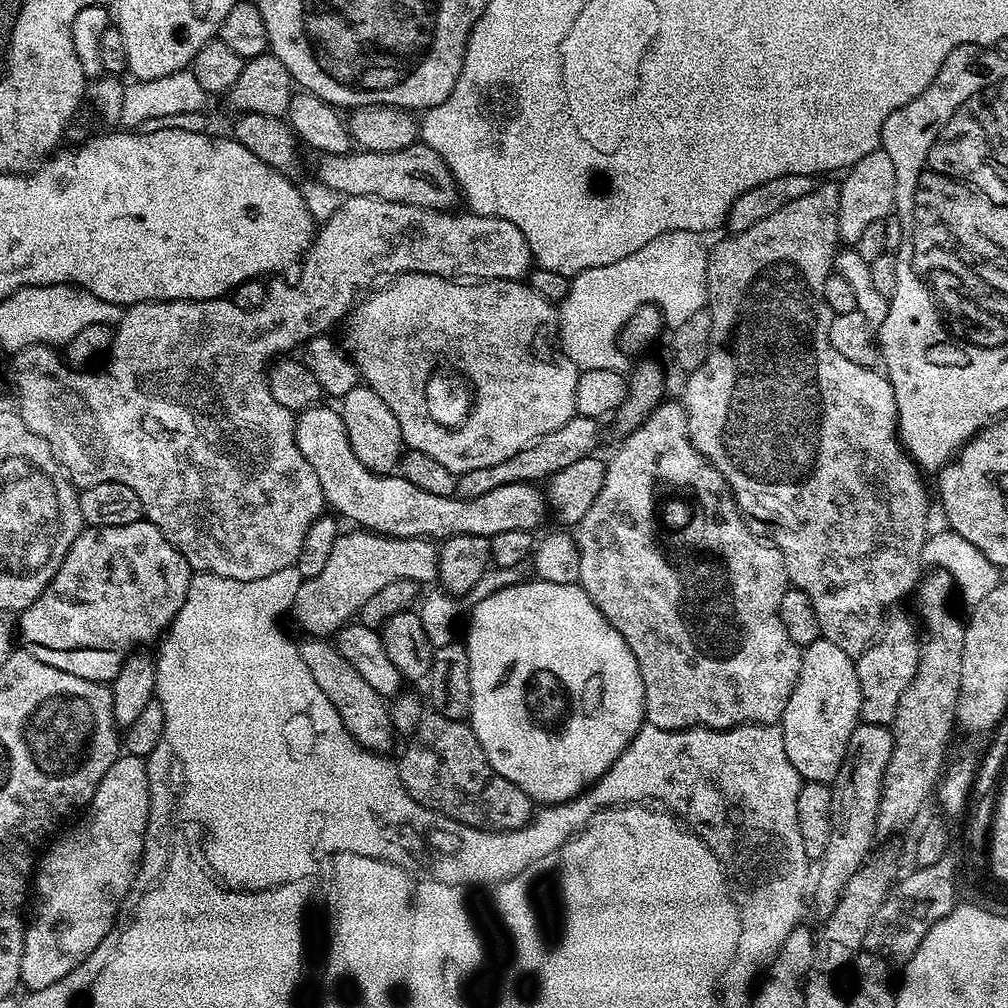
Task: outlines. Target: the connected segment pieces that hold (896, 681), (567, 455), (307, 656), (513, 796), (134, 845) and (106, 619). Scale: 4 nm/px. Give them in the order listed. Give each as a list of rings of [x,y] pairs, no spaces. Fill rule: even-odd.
[[[889,615],[872,645],[855,657],[860,691],[860,720],[865,724],[891,725],[894,714],[898,714],[898,702],[918,670],[922,644],[918,639],[917,621],[913,617],[912,620],[908,616]]]
[[[575,415],[566,422],[566,426],[555,428],[550,434],[538,438],[526,450],[514,454],[514,458],[506,458],[506,462],[498,462],[498,466],[485,466],[479,470],[466,470],[455,477],[455,495],[460,498],[479,498],[489,490],[507,484],[536,484],[547,481],[558,470],[566,470],[578,462],[578,458],[586,458],[597,451],[596,443],[600,440],[599,423],[586,416]]]
[[[308,636],[304,638],[304,641],[299,641],[298,647],[302,654],[302,662],[306,662],[306,666],[310,666],[310,674],[314,674],[314,682],[318,682],[318,686],[322,686],[322,690],[326,690],[326,698],[330,698],[330,702],[334,702],[346,730],[350,730],[353,738],[363,748],[369,748],[372,752],[391,753],[392,739],[397,739],[398,733],[392,724],[392,709],[389,701],[380,696],[378,690],[374,690],[374,686],[370,686],[370,682],[366,682],[366,678],[362,678],[362,674],[358,674],[358,670],[354,670],[354,666],[350,666],[350,662],[346,662],[346,658],[342,658],[342,654],[336,649],[335,643],[331,639]]]
[[[429,711],[409,740],[398,767],[402,786],[414,802],[471,828],[515,832],[531,821],[534,801],[490,766],[471,723]]]
[[[121,754],[116,757],[114,766],[106,770],[102,782],[98,782],[98,790],[86,811],[75,821],[77,824],[52,849],[49,847],[39,857],[34,869],[36,921],[33,924],[31,921],[24,929],[24,953],[20,971],[21,985],[28,992],[41,992],[46,986],[54,986],[58,978],[66,978],[74,966],[98,950],[106,934],[113,928],[116,915],[120,913],[124,900],[131,892],[136,872],[140,869],[140,859],[148,834],[149,806],[147,763],[139,756]]]
[[[146,518],[138,522],[130,522],[130,526],[110,526],[109,528],[89,528],[85,527],[80,533],[80,537],[72,543],[66,558],[62,562],[60,569],[54,574],[54,578],[44,587],[44,593],[40,595],[30,607],[25,608],[18,616],[18,640],[22,643],[23,651],[28,652],[38,662],[46,662],[46,666],[54,666],[58,670],[66,670],[66,674],[78,674],[78,678],[86,678],[90,682],[108,684],[122,670],[122,666],[133,655],[139,644],[148,644],[151,640],[159,641],[165,635],[166,629],[178,614],[182,602],[186,602],[186,590],[192,585],[194,573],[192,567],[182,558],[182,554],[171,544]]]

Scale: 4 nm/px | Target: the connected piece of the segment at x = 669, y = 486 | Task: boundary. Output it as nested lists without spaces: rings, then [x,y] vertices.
[[[662,402],[642,423],[623,437],[612,457],[607,457],[602,490],[586,518],[574,525],[574,539],[580,561],[579,585],[584,593],[598,606],[598,610],[626,638],[626,646],[634,654],[642,674],[644,687],[644,714],[647,723],[662,730],[683,732],[685,728],[737,728],[739,724],[779,724],[784,717],[786,702],[798,682],[802,649],[790,642],[790,634],[782,626],[778,606],[782,594],[789,587],[788,571],[784,555],[767,539],[759,540],[751,532],[749,521],[736,505],[730,486],[718,474],[715,466],[692,444],[688,436],[688,423],[683,403]]]

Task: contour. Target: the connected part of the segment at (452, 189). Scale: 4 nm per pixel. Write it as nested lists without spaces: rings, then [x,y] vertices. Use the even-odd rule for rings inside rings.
[[[417,142],[406,146],[406,150],[394,150],[393,152],[365,152],[353,150],[344,156],[321,155],[316,164],[316,176],[332,192],[341,192],[341,197],[349,196],[373,196],[390,202],[402,202],[410,206],[422,206],[423,208],[438,208],[452,210],[457,207],[461,199],[460,190],[456,187],[456,179],[450,174],[446,162],[430,146],[423,142]]]

